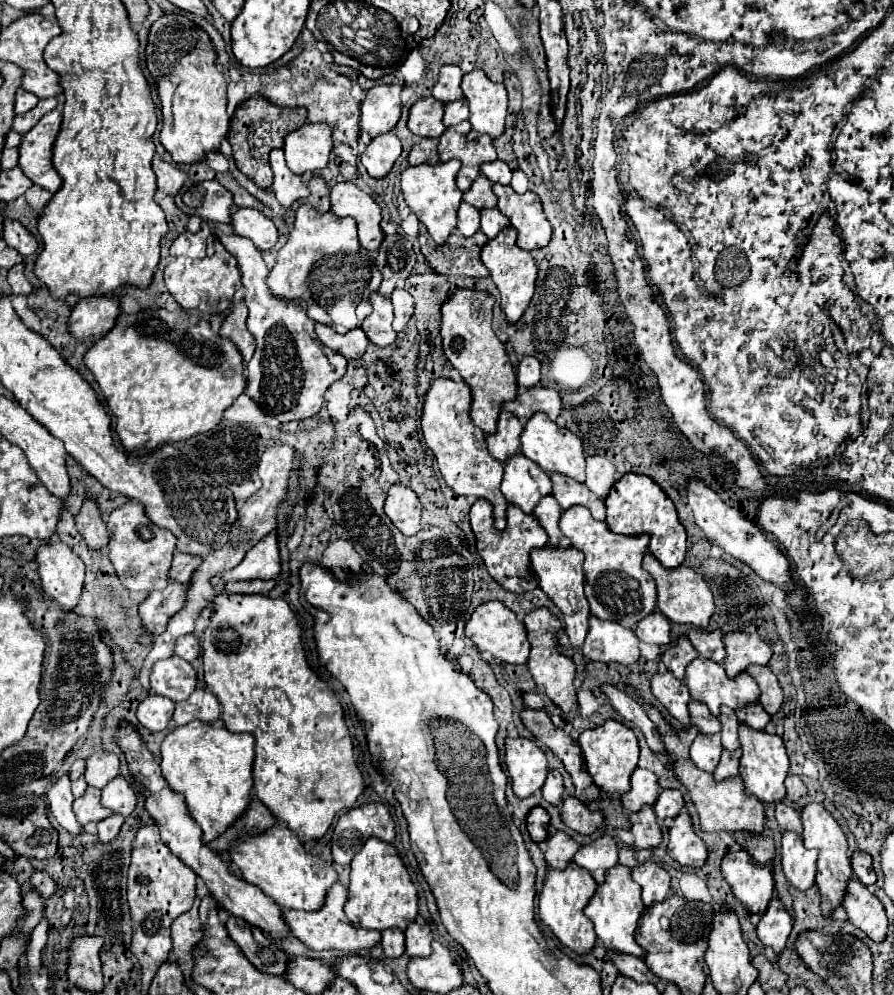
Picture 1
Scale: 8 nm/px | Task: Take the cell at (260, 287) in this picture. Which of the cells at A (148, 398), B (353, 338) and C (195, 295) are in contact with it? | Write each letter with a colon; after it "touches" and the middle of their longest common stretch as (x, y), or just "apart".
A: touches (246, 378)
B: touches (326, 346)
C: touches (234, 257)

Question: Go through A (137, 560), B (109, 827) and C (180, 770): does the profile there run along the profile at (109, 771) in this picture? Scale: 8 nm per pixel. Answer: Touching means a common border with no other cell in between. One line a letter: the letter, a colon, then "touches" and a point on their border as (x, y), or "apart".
A: apart
B: apart
C: apart

